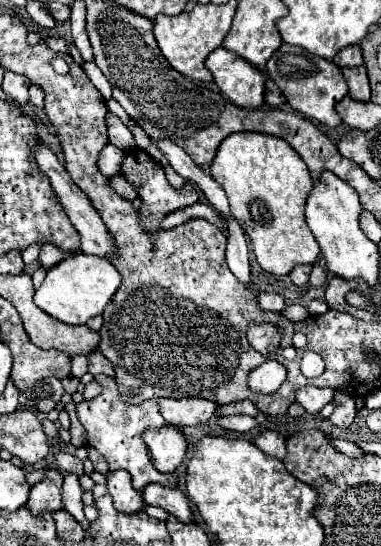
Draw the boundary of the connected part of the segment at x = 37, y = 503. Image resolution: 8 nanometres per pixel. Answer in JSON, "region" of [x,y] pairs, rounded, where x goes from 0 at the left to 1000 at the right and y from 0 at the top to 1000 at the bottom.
{"region":[[[123,859],[123,874],[87,888],[87,903],[76,910],[76,925],[71,932],[81,936],[87,947],[108,943],[108,940],[139,940],[139,936],[160,936],[165,932],[165,910],[160,910],[160,866],[144,859]]]}

